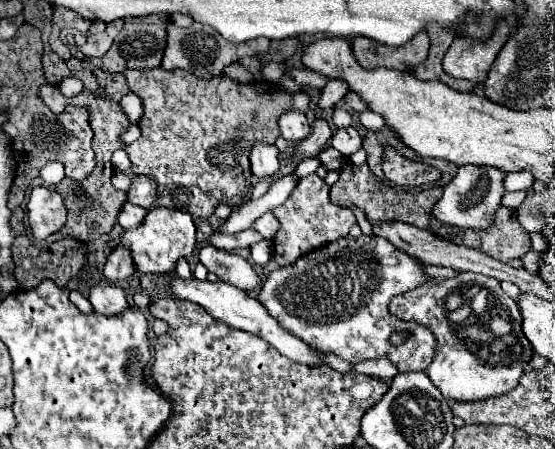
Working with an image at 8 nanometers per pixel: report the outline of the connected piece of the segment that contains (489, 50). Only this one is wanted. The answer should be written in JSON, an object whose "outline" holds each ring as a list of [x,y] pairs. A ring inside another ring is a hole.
{"outline":[[[499,22],[495,36],[487,42],[475,42],[471,38],[457,36],[449,46],[443,58],[443,70],[453,78],[471,80],[473,84],[481,84],[487,78],[487,72],[497,58],[497,52],[509,38],[509,26]]]}

